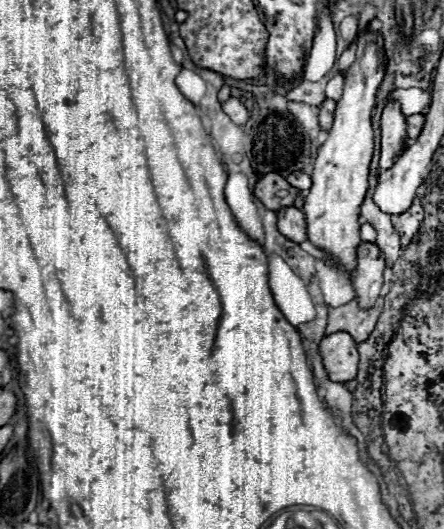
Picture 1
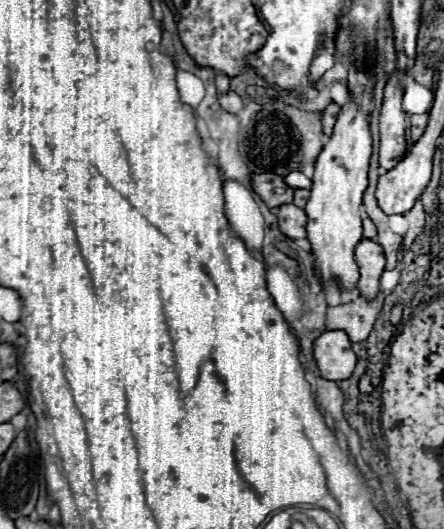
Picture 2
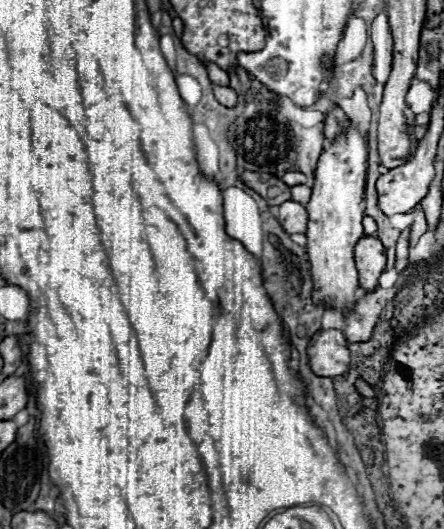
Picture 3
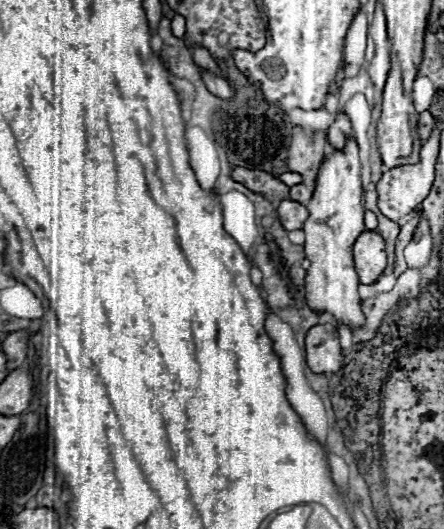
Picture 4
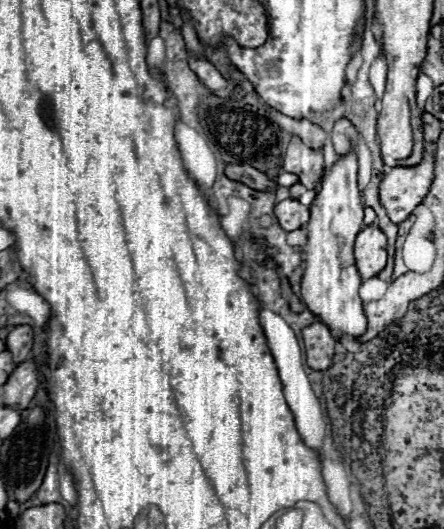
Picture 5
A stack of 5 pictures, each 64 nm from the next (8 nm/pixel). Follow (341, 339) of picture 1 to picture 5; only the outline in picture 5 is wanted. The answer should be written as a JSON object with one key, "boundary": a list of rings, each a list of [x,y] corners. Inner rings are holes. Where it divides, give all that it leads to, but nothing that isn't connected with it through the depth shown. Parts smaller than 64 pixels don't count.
{"boundary":[[[314,322],[306,330],[302,330],[302,336],[308,366],[312,370],[328,370],[332,366],[336,346],[336,338],[330,334],[330,328],[322,322]]]}

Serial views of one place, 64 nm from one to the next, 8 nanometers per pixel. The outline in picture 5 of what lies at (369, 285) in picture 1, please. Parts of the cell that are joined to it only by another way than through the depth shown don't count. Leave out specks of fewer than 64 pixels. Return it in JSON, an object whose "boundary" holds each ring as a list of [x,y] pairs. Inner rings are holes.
{"boundary":[[[366,226],[356,238],[354,256],[362,280],[378,276],[386,266],[386,236],[376,226]]]}

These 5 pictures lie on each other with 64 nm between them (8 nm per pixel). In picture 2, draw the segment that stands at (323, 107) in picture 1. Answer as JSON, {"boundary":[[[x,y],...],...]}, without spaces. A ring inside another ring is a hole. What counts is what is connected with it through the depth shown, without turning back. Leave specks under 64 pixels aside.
{"boundary":[[[330,102],[324,112],[322,112],[322,128],[324,128],[324,134],[332,134],[332,128],[334,128],[334,122],[336,122],[336,116],[340,112],[340,106],[336,102]]]}

